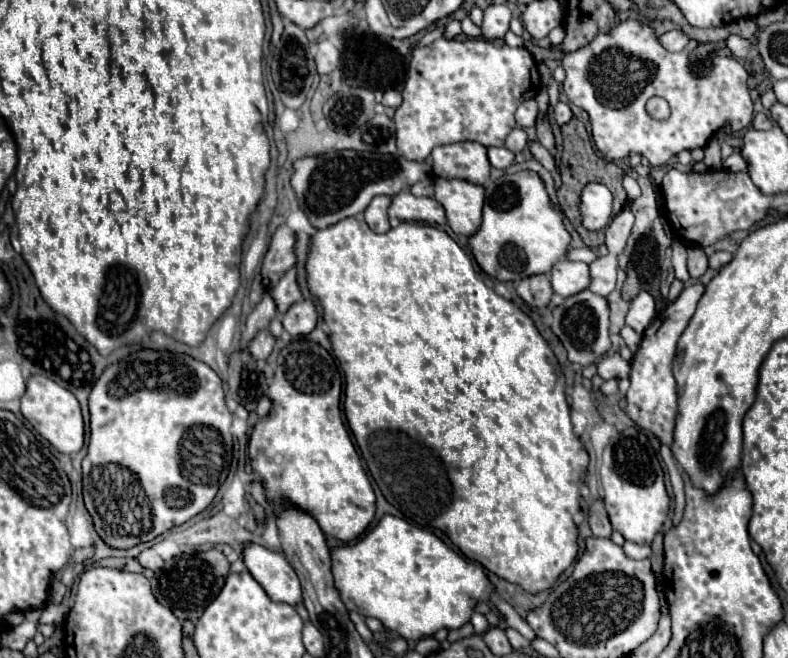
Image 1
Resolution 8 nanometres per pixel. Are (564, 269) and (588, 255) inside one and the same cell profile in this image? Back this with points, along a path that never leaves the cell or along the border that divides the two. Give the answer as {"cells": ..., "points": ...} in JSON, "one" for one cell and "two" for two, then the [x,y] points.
{"cells":"two","points":[[566,257],[572,261],[586,262],[589,265]]}

